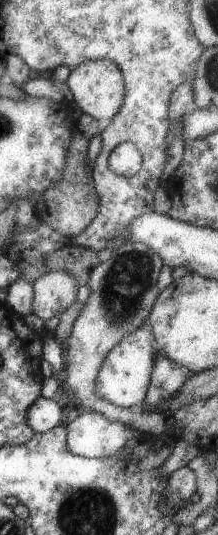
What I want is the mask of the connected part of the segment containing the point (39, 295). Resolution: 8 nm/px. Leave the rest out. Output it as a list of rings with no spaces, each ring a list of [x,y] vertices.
[[[52,271],[39,276],[32,282],[34,300],[32,313],[47,321],[65,311],[73,302],[79,286],[66,271]]]

